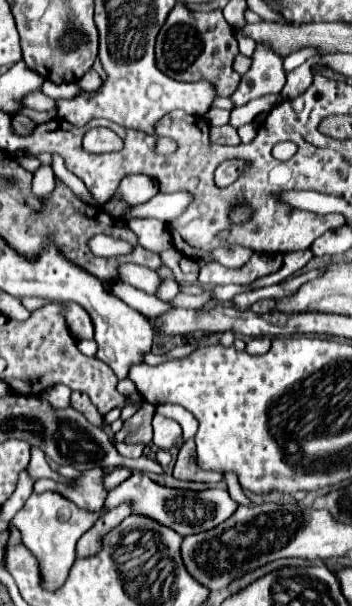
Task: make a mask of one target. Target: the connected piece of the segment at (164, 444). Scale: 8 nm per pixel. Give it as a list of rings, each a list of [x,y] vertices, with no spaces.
[[[155,414],[155,418],[153,418],[153,444],[157,448],[163,448],[163,450],[173,448],[175,440],[179,436],[181,436],[181,426],[175,420]]]

